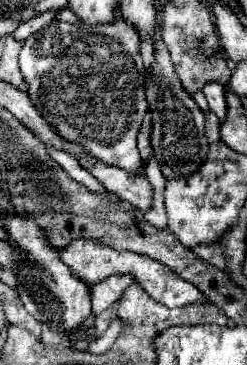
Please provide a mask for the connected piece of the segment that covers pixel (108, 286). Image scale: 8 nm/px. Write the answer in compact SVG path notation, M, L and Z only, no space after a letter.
M115 274L105 278L103 282L99 282L97 286L91 288L91 298L93 298L93 312L99 314L105 308L109 308L113 302L117 302L123 294L123 290L133 282L133 278L129 274Z

